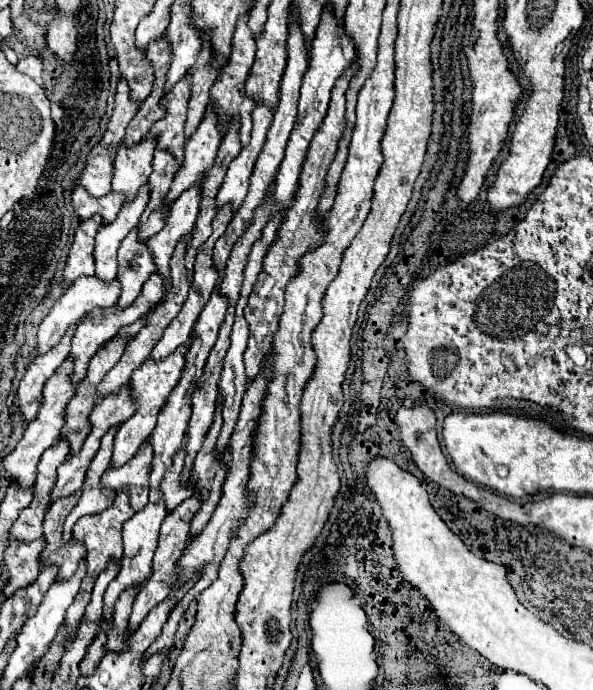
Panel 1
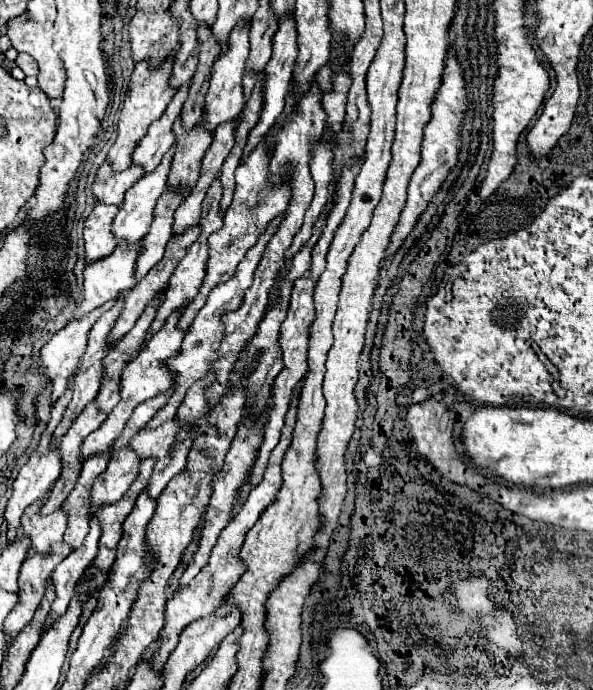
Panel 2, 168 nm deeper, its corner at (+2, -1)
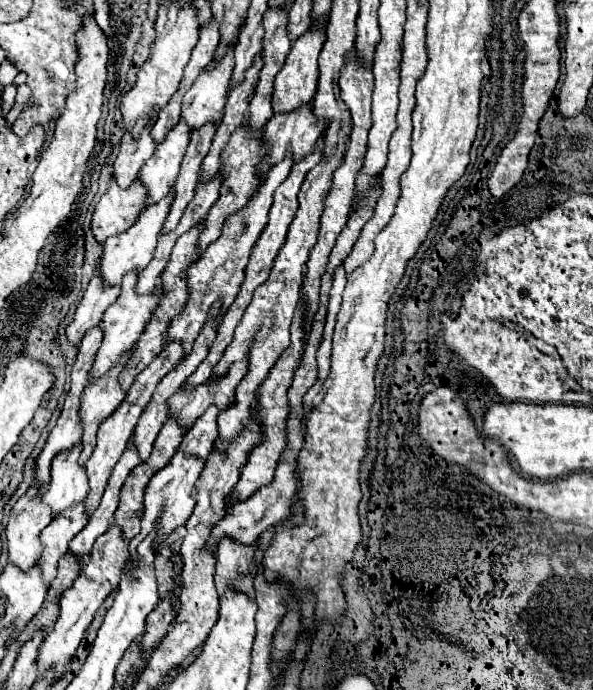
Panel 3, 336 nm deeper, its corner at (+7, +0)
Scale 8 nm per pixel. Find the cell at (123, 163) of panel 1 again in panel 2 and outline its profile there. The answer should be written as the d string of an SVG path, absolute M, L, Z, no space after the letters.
M191 80L177 90L175 98L171 100L171 106L165 110L165 114L157 122L153 122L149 126L147 136L139 142L139 148L135 148L133 162L139 164L139 166L143 166L145 172L155 170L155 166L161 162L161 158L165 156L165 152L175 144L173 122L175 122L177 114L181 112L183 102L187 100L189 86L191 86Z

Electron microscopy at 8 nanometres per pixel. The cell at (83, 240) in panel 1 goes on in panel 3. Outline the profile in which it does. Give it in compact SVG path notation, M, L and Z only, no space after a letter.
M134 181L128 189L120 189L116 183L110 183L108 191L100 197L90 229L98 243L104 243L108 237L118 235L134 225L142 207L144 207L146 191L144 187Z

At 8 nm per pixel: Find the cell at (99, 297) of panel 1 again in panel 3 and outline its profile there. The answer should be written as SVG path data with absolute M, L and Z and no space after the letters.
M170 193L168 197L164 197L162 201L158 201L156 205L150 205L146 207L138 221L124 233L116 235L116 237L110 237L106 243L104 243L104 251L102 251L102 257L98 261L98 273L100 273L100 279L102 279L102 285L104 287L114 287L114 285L120 285L122 277L130 271L134 273L140 273L142 269L146 269L146 265L150 263L152 259L152 253L154 253L154 247L156 247L156 241L158 241L158 235L160 235L160 229L162 229L162 223L166 219L166 213L170 211L170 203L172 203L172 195Z

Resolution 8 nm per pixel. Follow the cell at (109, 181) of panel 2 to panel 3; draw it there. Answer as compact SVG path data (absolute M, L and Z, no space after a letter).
M148 125L140 133L138 139L132 139L132 135L126 133L120 141L120 151L118 151L118 157L114 159L114 165L112 165L112 179L122 189L128 187L136 179L140 167L152 157L154 149L156 149L156 145L150 137L150 127L152 125Z

